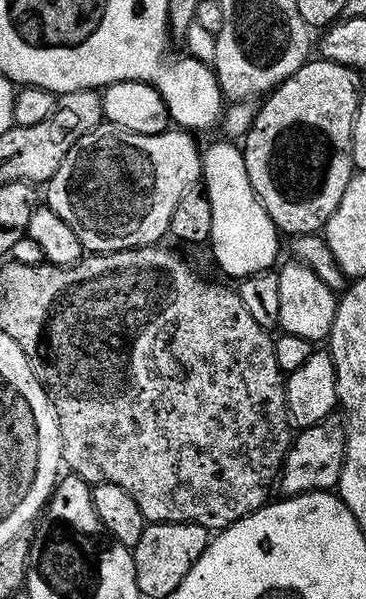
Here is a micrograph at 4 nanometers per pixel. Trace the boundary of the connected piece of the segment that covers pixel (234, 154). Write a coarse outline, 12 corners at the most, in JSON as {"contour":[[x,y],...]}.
{"contour":[[230,140],[202,154],[221,272],[274,266],[281,234]]}

